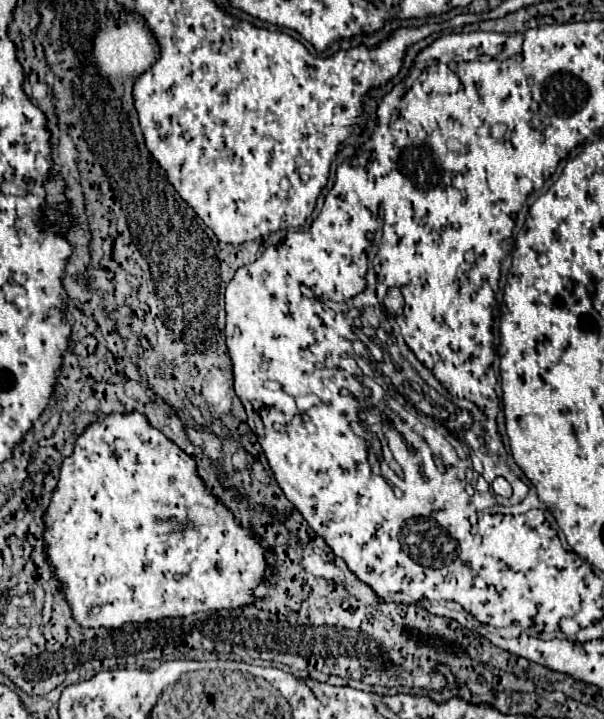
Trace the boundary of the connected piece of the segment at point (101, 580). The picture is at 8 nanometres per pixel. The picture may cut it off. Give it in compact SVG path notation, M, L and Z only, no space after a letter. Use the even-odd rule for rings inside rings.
M132 412L132 414L110 414L106 416L106 420L92 424L78 440L74 446L74 452L70 458L64 460L62 470L60 470L60 480L58 486L52 494L52 502L50 508L44 516L46 522L46 532L44 532L44 540L48 544L46 556L48 562L54 568L54 576L64 584L64 592L66 592L66 600L72 608L72 616L76 618L76 622L80 622L82 626L88 628L120 628L128 622L156 622L162 620L166 616L188 616L194 612L206 612L206 610L220 610L220 608L238 608L244 604L250 604L254 600L254 590L256 586L262 582L264 578L264 564L266 564L266 552L260 548L260 544L254 542L252 534L234 524L232 514L218 504L218 500L214 496L210 496L206 492L204 482L196 476L196 462L192 456L184 454L182 450L178 450L176 444L172 444L170 440L164 438L162 432L158 432L156 428L152 428L146 420L146 416ZM194 504L208 504L208 524L194 524L190 518L190 508ZM98 606L100 612L96 616L90 616L90 610Z

